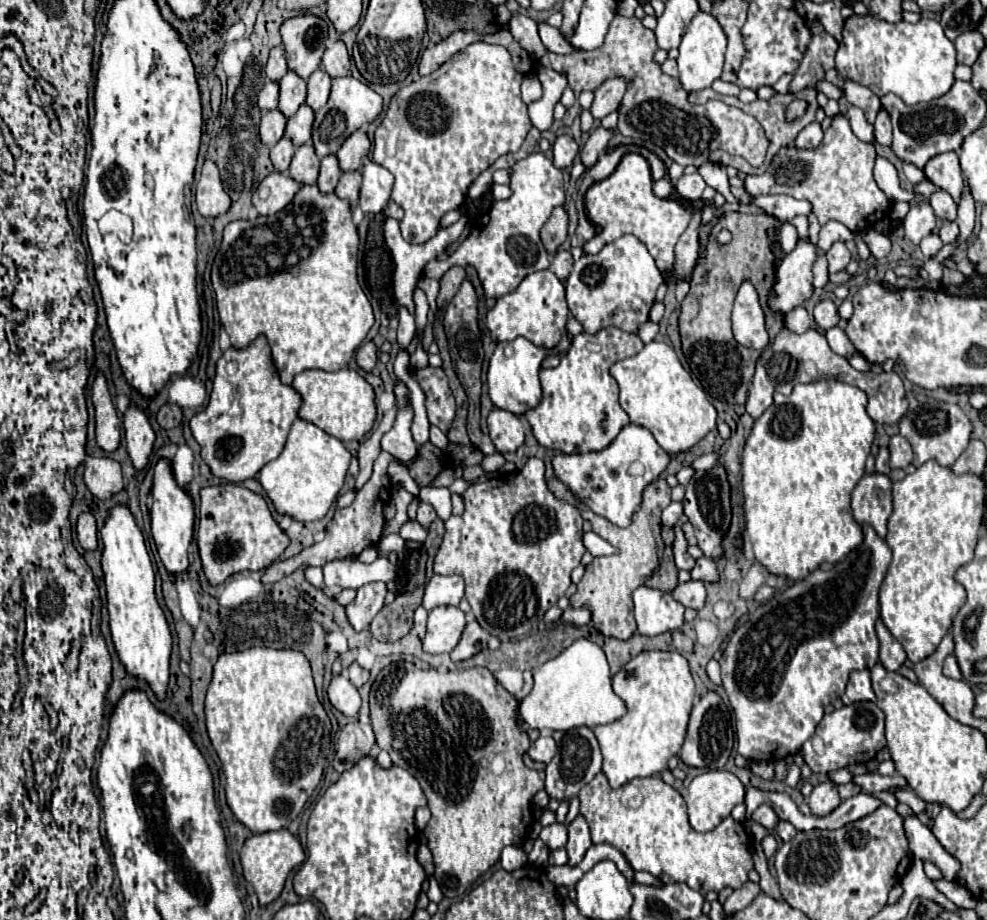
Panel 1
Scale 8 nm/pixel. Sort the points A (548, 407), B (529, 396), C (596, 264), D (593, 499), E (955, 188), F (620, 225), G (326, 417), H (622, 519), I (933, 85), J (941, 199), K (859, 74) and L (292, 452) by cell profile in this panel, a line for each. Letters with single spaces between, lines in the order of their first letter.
A
B
C
D H
E
F
G
I K
J
L

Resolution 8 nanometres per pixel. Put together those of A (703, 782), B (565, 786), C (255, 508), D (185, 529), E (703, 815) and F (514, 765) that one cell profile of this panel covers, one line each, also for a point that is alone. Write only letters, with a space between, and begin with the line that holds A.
A E
B
C
D
F

